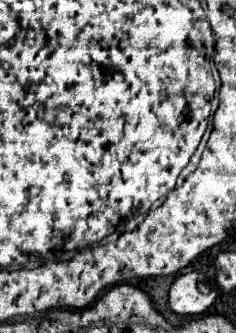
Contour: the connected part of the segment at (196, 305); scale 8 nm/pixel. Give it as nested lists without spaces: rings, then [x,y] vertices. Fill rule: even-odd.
[[[190,271],[190,273],[184,273],[184,275],[180,275],[180,277],[176,277],[174,279],[174,283],[172,283],[172,287],[170,287],[170,295],[168,295],[168,305],[170,305],[170,309],[174,311],[174,313],[178,313],[178,315],[202,315],[208,307],[212,307],[214,305],[214,301],[216,301],[216,297],[218,297],[218,285],[212,285],[206,293],[200,289],[200,281],[204,279],[204,273],[202,271]]]

